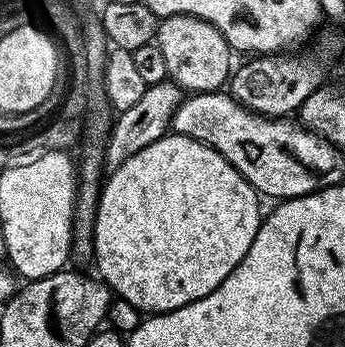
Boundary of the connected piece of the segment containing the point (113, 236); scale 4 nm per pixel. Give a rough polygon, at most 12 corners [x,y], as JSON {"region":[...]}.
{"region":[[180,133],[110,170],[93,262],[143,315],[245,259],[260,194]]}

